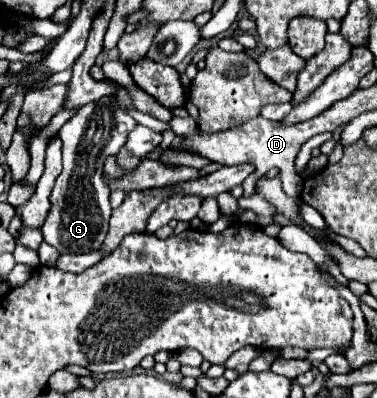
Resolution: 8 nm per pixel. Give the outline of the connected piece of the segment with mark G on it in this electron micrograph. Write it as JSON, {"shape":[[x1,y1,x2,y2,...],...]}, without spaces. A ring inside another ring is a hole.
{"shape":[[89,103,79,108,59,130,59,138,63,140,63,172,53,186,51,210,41,230,45,242,55,246,61,254,85,254,103,244,113,212,109,202,111,190,103,182,103,160,117,154,131,128,137,126,123,108,95,108,96,105]]}

